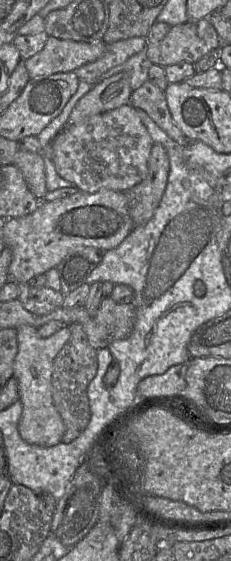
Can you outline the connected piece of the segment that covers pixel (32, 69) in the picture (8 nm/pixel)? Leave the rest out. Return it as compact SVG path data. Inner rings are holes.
M49 36L43 49L25 60L25 66L30 79L48 76L55 73L74 72L74 70L79 67L100 58L105 53L106 46L107 44L105 44L103 40L87 43L63 40L54 36Z

